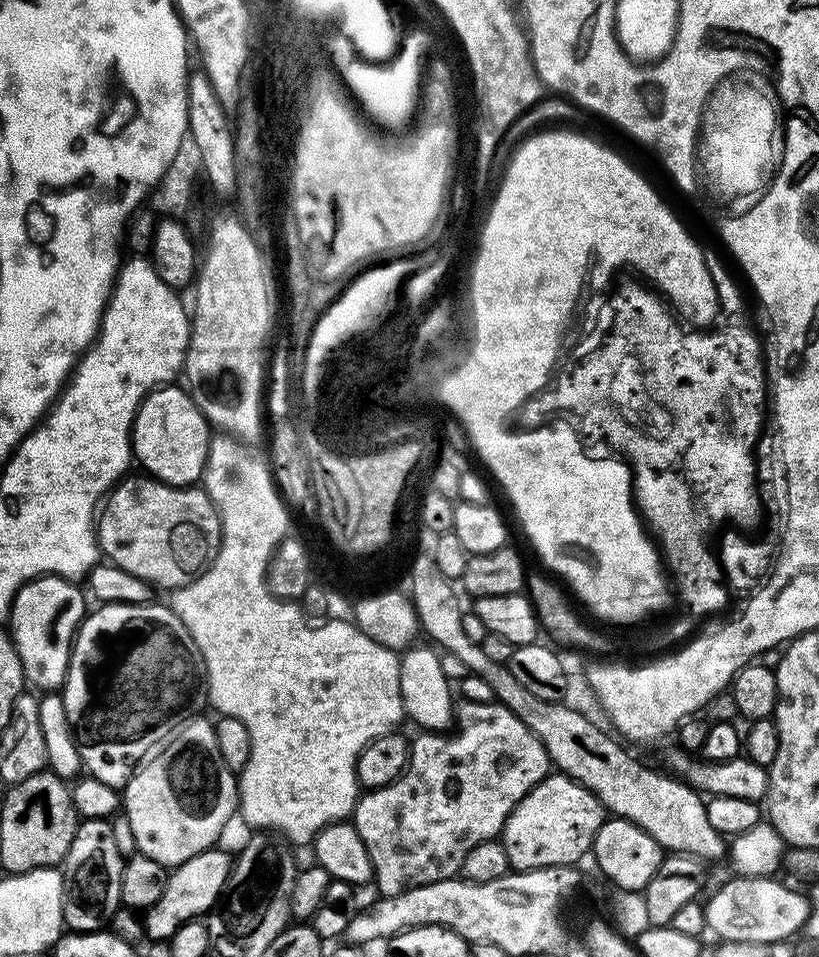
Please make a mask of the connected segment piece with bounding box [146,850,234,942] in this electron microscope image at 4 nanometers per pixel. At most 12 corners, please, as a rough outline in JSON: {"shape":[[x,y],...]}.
{"shape":[[209,850],[171,869],[146,934],[171,941],[225,891],[233,857]]}

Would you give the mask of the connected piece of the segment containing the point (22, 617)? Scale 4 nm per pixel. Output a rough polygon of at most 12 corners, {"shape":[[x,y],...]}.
{"shape":[[71,579],[23,584],[10,635],[25,681],[60,690],[84,596]]}

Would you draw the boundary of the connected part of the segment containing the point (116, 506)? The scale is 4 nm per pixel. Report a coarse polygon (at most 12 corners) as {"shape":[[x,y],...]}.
{"shape":[[125,478],[98,516],[100,551],[179,590],[220,552],[200,486]]}

